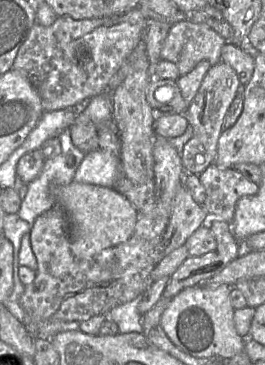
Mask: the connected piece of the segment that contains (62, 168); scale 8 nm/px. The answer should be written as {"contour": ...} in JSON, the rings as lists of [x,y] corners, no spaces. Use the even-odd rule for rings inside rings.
{"contour":[[[70,128],[63,129],[58,139],[61,143],[61,153],[44,161],[40,174],[27,184],[28,192],[18,211],[20,218],[31,225],[38,216],[56,204],[56,187],[68,185],[73,181],[76,168],[86,155],[72,143]],[[68,155],[74,156],[74,166],[68,166]]]}

